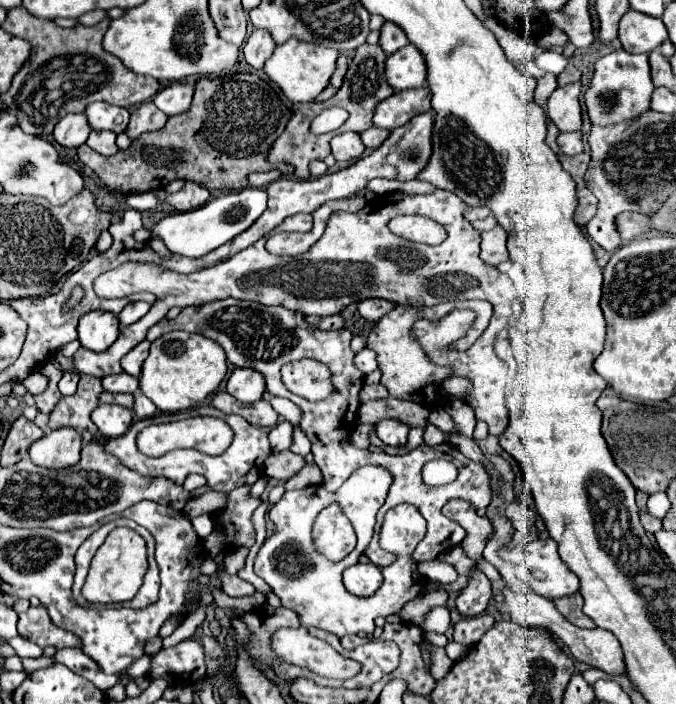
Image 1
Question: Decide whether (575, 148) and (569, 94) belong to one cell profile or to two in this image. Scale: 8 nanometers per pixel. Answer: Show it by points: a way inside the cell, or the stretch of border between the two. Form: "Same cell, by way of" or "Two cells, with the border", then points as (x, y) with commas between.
Two cells, with the border (558, 131), (570, 132), (581, 129)

